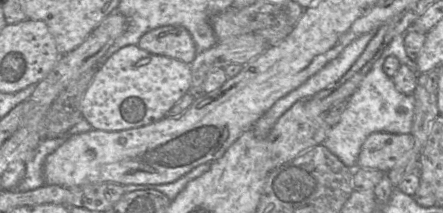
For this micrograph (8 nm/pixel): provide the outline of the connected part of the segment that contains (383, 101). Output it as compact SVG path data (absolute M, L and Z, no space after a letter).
M398 35L384 49L382 55L373 64L371 70L366 74L356 91L346 101L346 107L341 114L340 121L330 127L322 145L327 147L346 166L351 169L357 168L357 160L361 147L366 138L375 132L385 132L391 134L411 133L414 97L399 92L393 80L383 71L383 63L389 56L396 57L400 64L409 66L412 70L417 70L415 61L411 60L405 50L404 35Z

